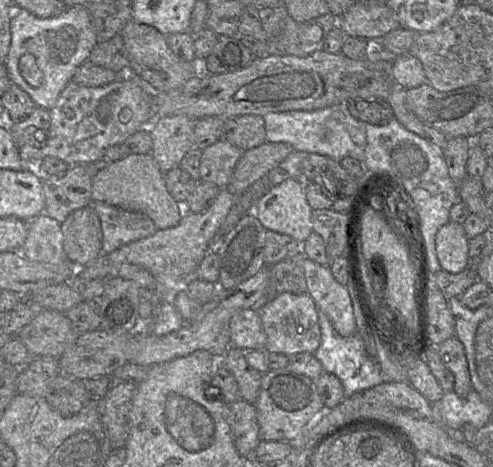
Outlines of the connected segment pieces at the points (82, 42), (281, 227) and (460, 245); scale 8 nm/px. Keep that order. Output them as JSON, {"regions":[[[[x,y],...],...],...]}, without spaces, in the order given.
{"regions":[[[[67,6],[59,15],[49,18],[40,18],[26,9],[16,8],[11,19],[11,44],[6,57],[10,82],[27,92],[36,106],[50,110],[71,81],[76,69],[89,60],[91,51],[97,43],[90,15],[83,6]]],[[[289,178],[263,195],[255,203],[253,212],[265,229],[289,235],[294,240],[303,243],[313,231],[312,211],[306,199],[304,181]]],[[[448,222],[435,236],[435,249],[442,270],[460,273],[468,267],[468,242],[462,224]]]]}

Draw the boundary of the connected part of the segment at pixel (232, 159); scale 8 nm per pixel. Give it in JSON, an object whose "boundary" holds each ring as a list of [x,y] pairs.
{"boundary":[[[220,139],[202,150],[200,181],[225,188],[244,151],[225,139]]]}

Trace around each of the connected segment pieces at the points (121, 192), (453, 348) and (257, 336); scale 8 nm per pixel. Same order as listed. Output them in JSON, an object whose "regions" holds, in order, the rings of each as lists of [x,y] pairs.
{"regions":[[[[130,154],[101,168],[93,178],[92,201],[101,201],[124,210],[143,212],[158,230],[176,226],[184,214],[184,206],[169,194],[164,173],[151,154]]],[[[454,335],[437,346],[437,353],[444,366],[454,376],[454,392],[465,397],[472,390],[464,346]]],[[[258,310],[237,311],[230,320],[231,346],[243,351],[264,350],[266,334]]]]}

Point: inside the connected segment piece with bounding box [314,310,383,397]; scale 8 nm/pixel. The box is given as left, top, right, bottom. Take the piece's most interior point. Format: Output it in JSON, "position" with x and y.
{"position":[346,357]}

